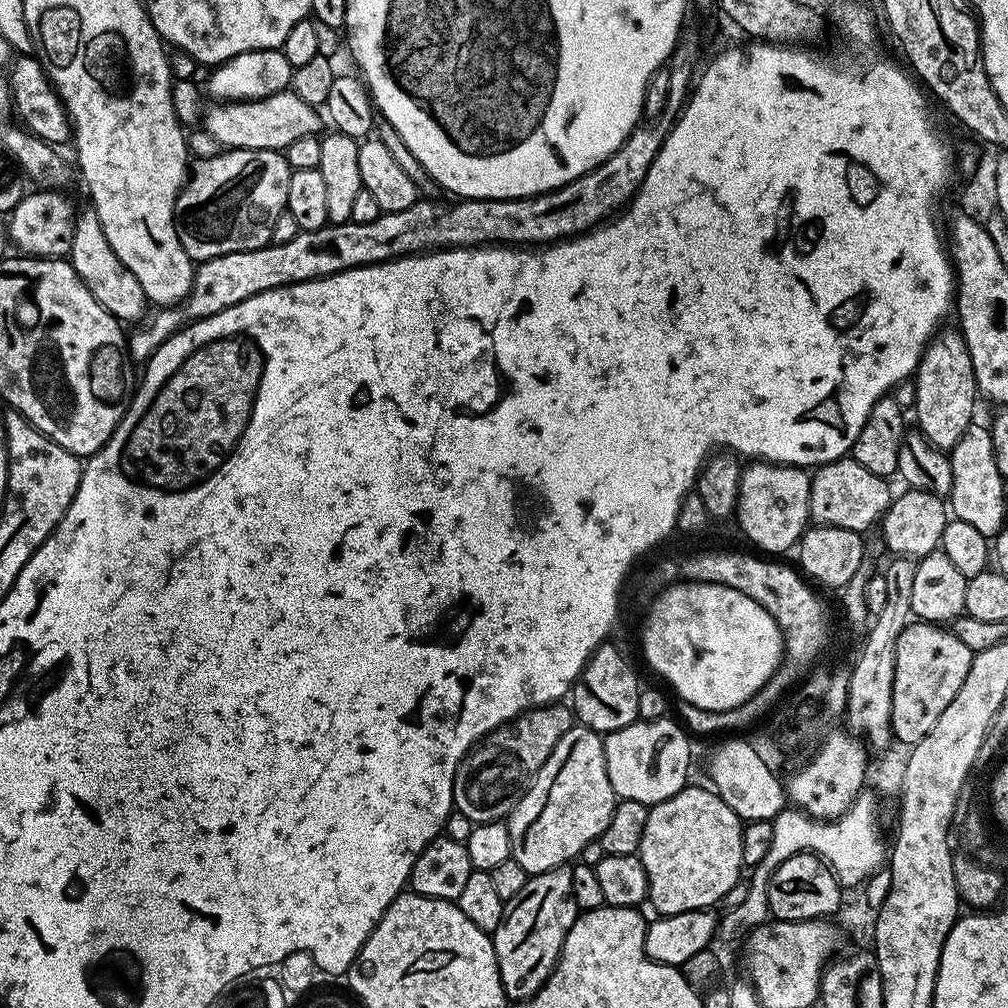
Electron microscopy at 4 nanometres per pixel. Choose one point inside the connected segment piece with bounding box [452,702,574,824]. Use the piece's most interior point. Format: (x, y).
(494, 776)

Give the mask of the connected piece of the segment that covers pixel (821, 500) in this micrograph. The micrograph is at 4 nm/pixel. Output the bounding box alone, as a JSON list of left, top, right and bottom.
[808,455,894,533]

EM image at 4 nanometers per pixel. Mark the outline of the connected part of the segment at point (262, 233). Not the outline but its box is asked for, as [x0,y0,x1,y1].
[172,148,291,262]

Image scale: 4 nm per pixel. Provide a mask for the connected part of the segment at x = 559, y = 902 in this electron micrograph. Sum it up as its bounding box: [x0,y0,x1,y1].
[491,866,578,1001]

